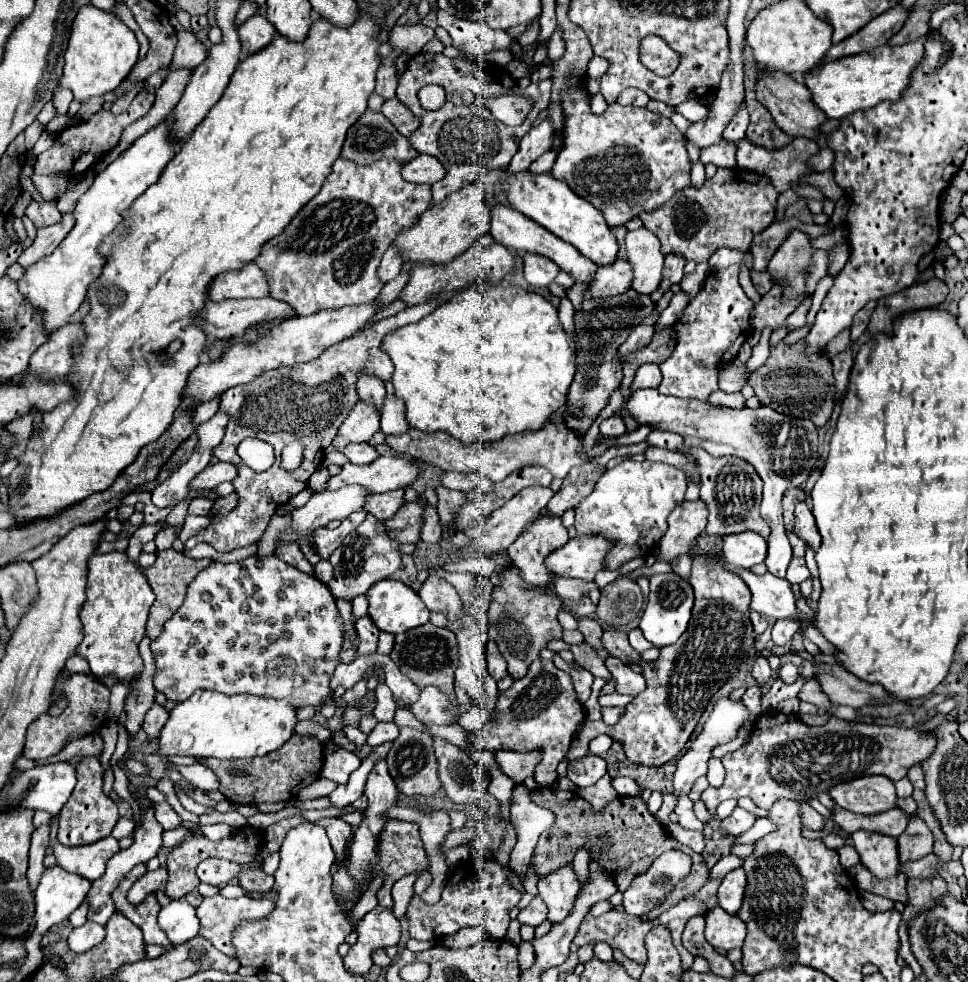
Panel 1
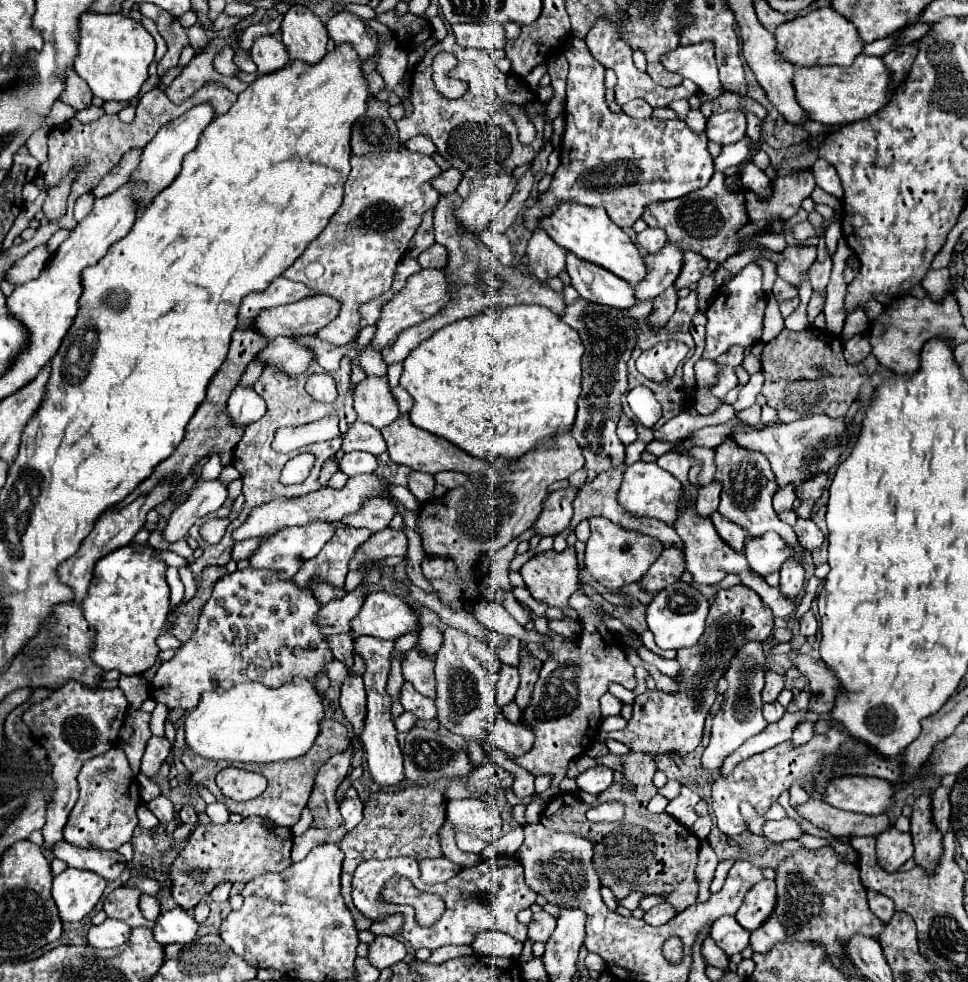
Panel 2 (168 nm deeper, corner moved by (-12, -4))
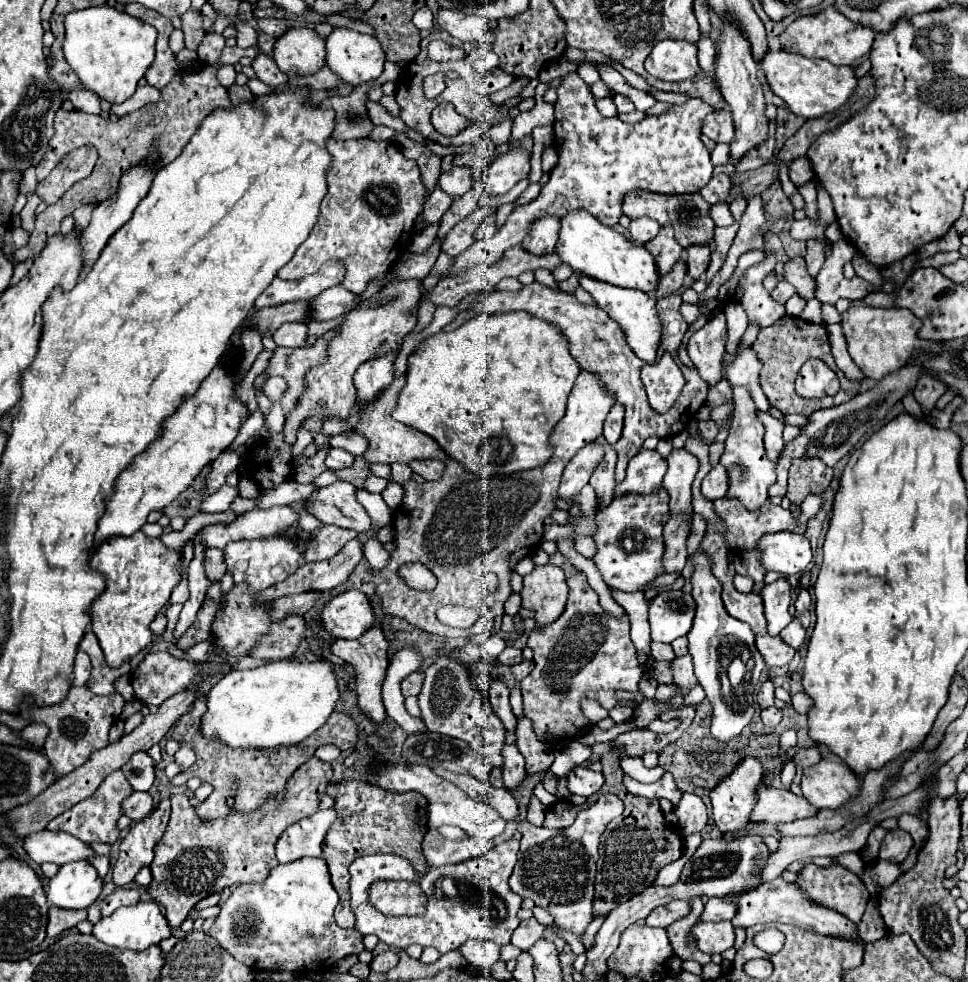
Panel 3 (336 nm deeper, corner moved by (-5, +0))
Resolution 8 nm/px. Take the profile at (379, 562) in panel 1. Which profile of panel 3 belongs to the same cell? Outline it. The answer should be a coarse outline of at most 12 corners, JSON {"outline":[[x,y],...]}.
{"outline":[[302,616],[270,624],[248,656],[286,660],[304,640]]}

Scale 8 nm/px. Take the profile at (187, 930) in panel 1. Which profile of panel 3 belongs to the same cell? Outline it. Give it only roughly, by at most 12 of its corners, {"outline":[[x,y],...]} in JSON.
{"outline":[[154,900],[94,926],[108,946],[140,952],[172,936]]}

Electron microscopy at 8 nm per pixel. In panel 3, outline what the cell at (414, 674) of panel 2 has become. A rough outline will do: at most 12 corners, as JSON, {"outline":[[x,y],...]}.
{"outline":[[422,672],[402,680],[404,696],[418,696],[422,690]]}

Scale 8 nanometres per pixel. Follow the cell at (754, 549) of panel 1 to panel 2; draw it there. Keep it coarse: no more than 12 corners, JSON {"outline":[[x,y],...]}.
{"outline":[[777,532],[749,538],[743,552],[761,576],[779,572],[793,550]]}

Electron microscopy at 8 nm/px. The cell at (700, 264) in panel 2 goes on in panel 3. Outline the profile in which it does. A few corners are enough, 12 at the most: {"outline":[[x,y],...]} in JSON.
{"outline":[[690,246],[688,276],[698,280],[708,268],[710,248]]}

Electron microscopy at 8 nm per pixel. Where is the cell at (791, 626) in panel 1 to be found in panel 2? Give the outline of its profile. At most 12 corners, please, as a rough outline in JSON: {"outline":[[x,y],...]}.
{"outline":[[811,610],[799,618],[799,632],[815,636],[817,620]]}

